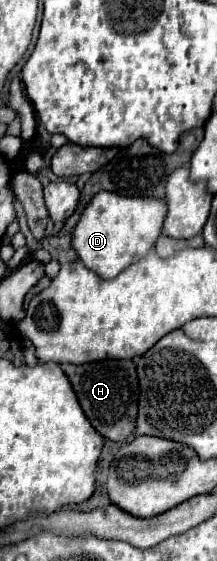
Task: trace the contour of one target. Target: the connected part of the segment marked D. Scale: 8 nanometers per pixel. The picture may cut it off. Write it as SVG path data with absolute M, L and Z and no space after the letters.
M100 191L94 195L90 205L84 209L80 221L76 223L72 233L72 247L90 271L104 279L112 279L138 259L146 257L148 251L152 251L156 239L162 233L166 211L168 205L164 199L124 197Z

